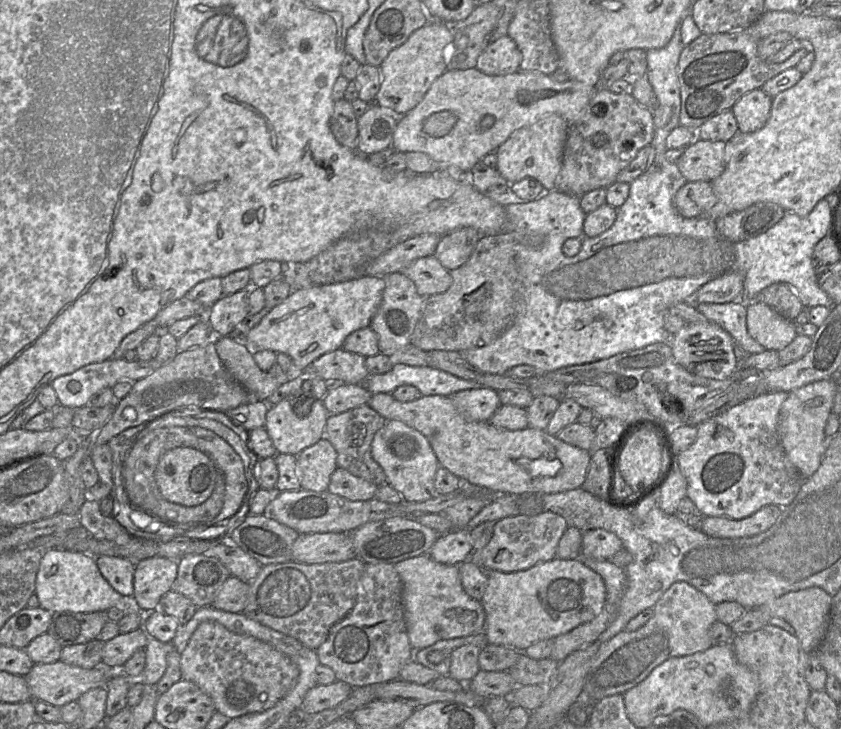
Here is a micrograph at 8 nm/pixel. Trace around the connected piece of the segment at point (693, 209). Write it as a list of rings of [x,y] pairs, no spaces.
[[[686,182],[674,197],[674,206],[686,218],[704,216],[716,203],[712,183]]]

